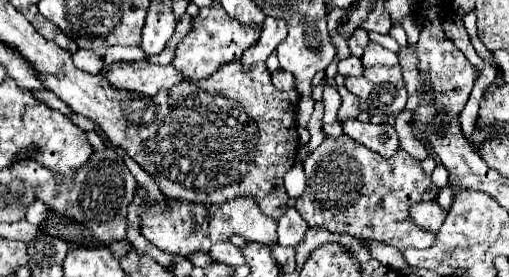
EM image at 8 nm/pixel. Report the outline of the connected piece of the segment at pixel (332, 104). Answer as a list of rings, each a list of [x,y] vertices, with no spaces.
[[[324,86],[324,124],[330,124],[336,120],[340,108],[340,94],[334,86]]]

